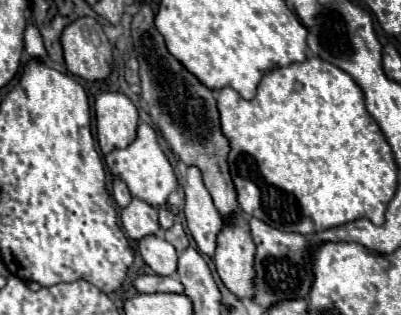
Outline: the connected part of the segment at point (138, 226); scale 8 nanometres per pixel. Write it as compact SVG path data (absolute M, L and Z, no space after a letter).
M133 197L131 203L121 209L121 223L123 223L125 233L135 241L143 239L145 235L159 235L161 233L157 209L137 197Z

